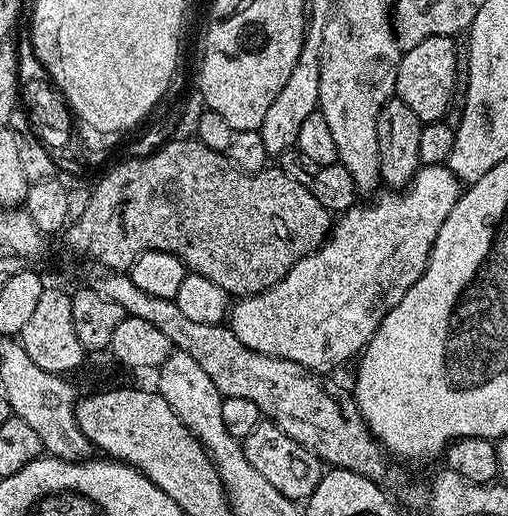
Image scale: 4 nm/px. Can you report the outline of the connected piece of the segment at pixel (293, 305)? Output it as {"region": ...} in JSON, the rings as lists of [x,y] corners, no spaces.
{"region":[[[444,165],[440,166],[422,166],[418,170],[416,176],[413,177],[412,182],[404,187],[400,192],[385,192],[378,202],[373,202],[370,206],[361,206],[362,204],[355,204],[350,210],[344,211],[340,215],[341,218],[336,219],[335,225],[332,227],[331,233],[326,238],[320,248],[313,251],[312,254],[307,255],[306,258],[300,258],[297,263],[287,272],[285,278],[279,279],[276,284],[269,290],[264,290],[261,294],[250,294],[242,297],[241,302],[232,307],[231,313],[227,319],[227,325],[232,330],[233,335],[242,342],[247,348],[251,348],[260,354],[267,356],[275,356],[283,360],[291,360],[295,364],[303,364],[308,370],[314,370],[316,374],[323,374],[326,376],[332,375],[332,370],[336,366],[344,364],[348,358],[356,359],[358,355],[365,349],[373,338],[373,333],[379,328],[381,321],[387,316],[387,312],[391,312],[391,308],[395,308],[395,304],[399,304],[399,300],[403,300],[403,296],[407,296],[407,292],[415,284],[415,280],[421,278],[421,274],[425,270],[425,266],[429,263],[429,254],[433,251],[433,237],[439,232],[439,228],[443,224],[443,220],[447,220],[447,216],[451,212],[451,208],[455,208],[457,199],[463,193],[463,186],[458,179],[454,178],[449,173]]]}

